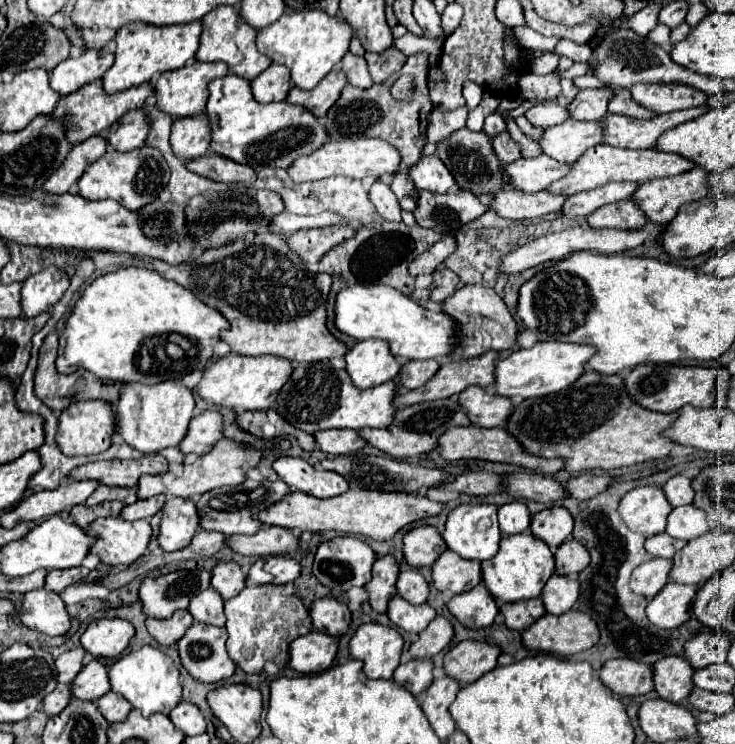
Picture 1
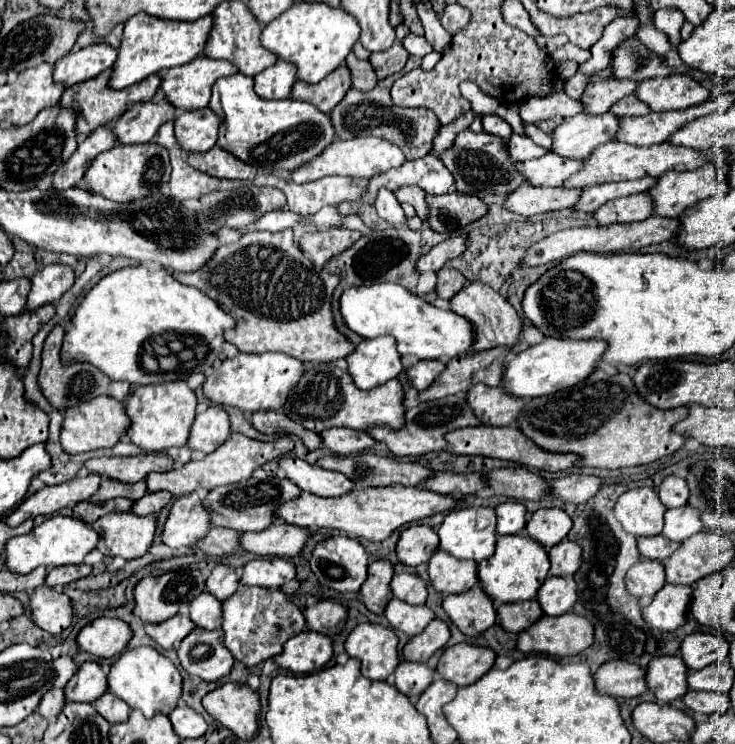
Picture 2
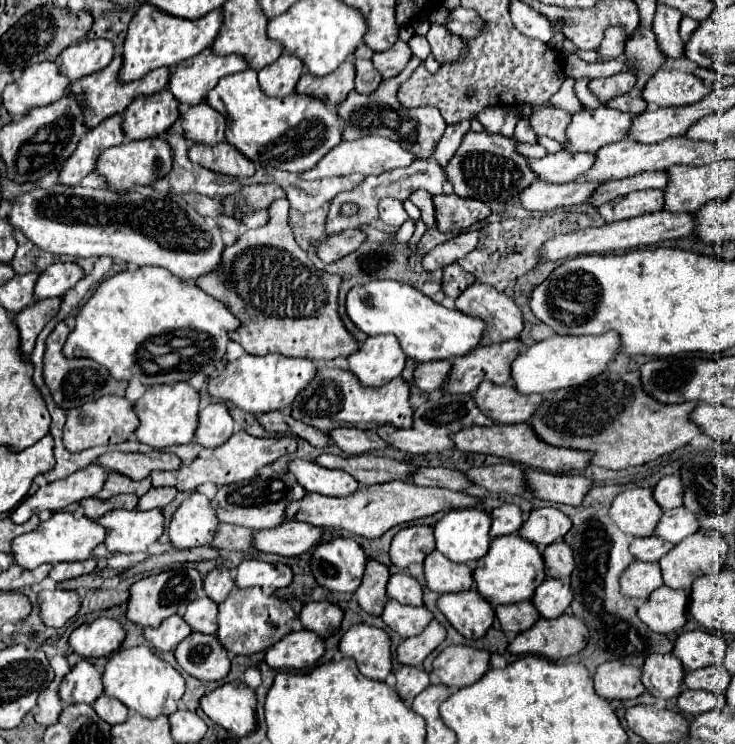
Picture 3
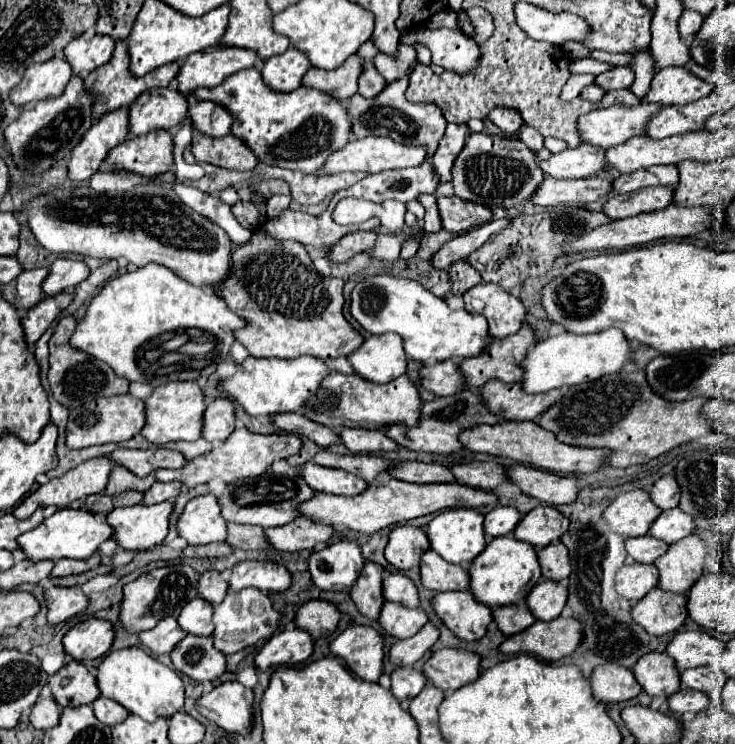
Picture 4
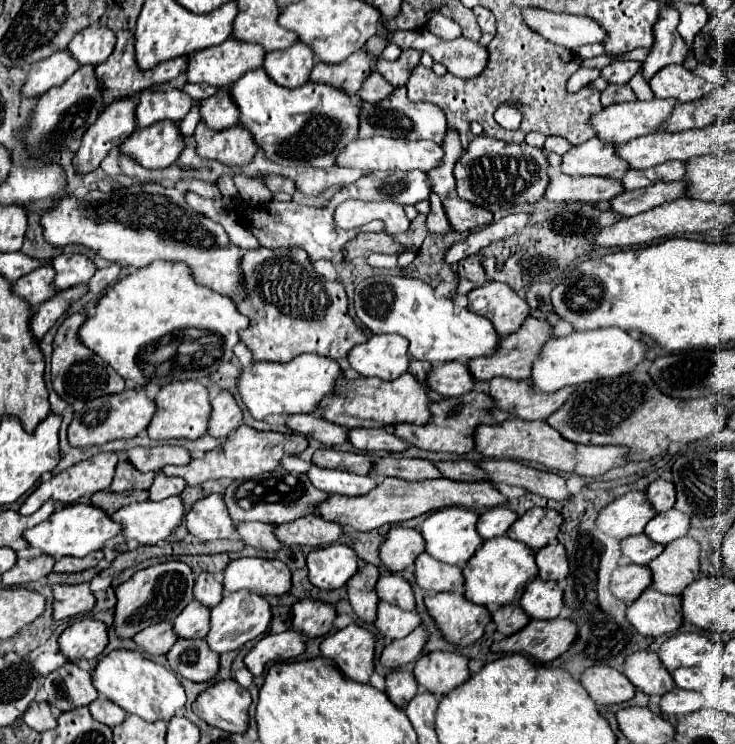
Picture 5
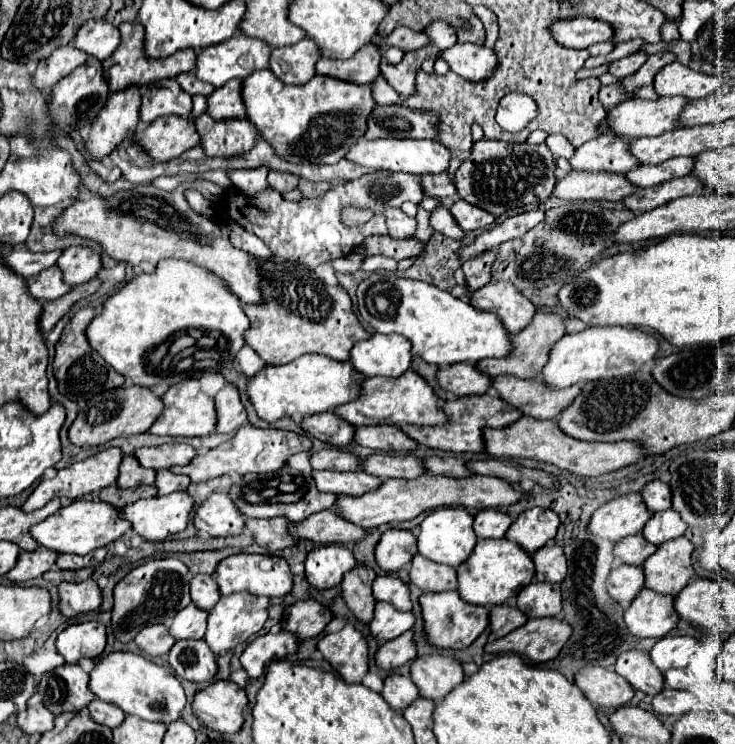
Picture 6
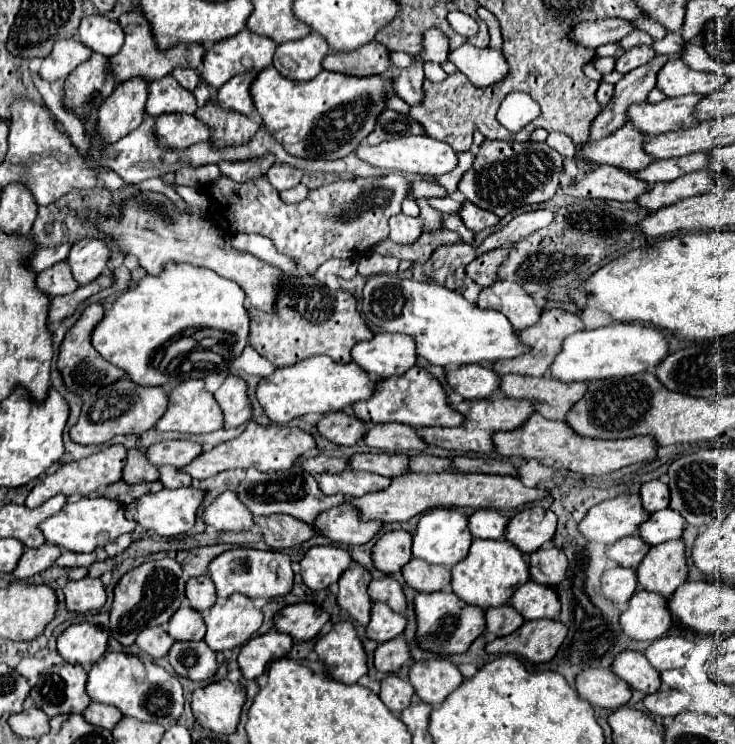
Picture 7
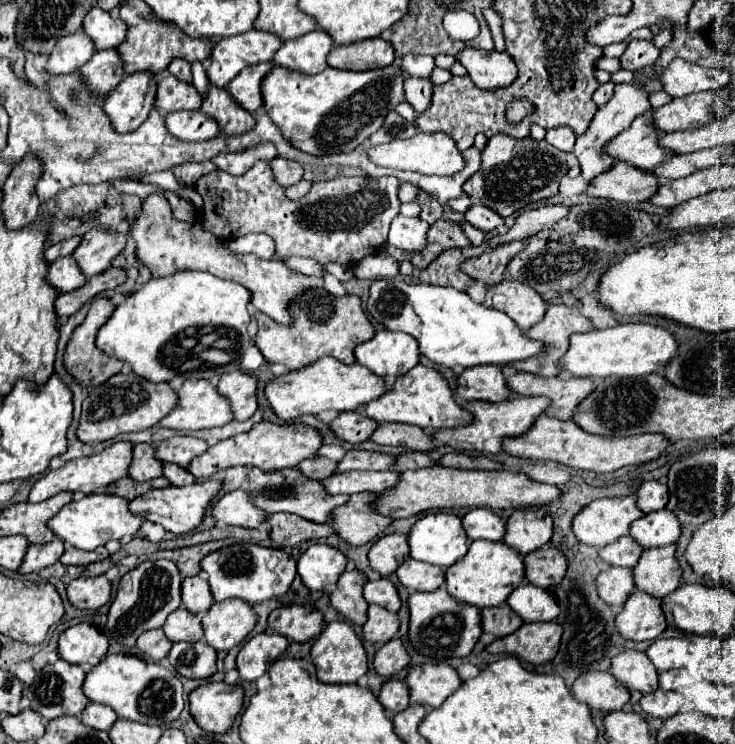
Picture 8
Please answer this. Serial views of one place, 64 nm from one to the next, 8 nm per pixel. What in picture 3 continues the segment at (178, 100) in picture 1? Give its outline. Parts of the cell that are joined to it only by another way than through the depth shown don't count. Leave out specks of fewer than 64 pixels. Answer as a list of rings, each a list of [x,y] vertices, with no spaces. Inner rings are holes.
[[[200,52],[196,58],[188,58],[188,62],[180,62],[174,66],[170,74],[170,92],[182,104],[198,104],[206,98],[208,90],[216,86],[216,82],[228,74],[236,74],[248,68],[248,62],[238,54],[218,56],[214,52]]]

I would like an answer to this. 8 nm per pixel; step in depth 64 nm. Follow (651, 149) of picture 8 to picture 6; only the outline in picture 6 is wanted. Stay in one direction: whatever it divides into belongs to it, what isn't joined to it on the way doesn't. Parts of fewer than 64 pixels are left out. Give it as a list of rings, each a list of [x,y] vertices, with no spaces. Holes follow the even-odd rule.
[[[602,134],[580,148],[576,148],[574,156],[570,158],[570,164],[574,170],[604,170],[604,172],[616,172],[616,174],[628,174],[628,170],[634,170],[640,166],[632,154],[628,154],[628,146],[632,144],[630,138],[616,138],[616,134]]]

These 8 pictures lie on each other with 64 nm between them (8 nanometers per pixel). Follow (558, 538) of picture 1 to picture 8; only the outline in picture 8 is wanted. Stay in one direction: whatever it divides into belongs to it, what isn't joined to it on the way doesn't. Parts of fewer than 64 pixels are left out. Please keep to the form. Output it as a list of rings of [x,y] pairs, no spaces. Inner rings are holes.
[[[542,508],[514,510],[506,522],[504,542],[514,548],[520,556],[526,556],[546,542],[552,536],[552,518]]]

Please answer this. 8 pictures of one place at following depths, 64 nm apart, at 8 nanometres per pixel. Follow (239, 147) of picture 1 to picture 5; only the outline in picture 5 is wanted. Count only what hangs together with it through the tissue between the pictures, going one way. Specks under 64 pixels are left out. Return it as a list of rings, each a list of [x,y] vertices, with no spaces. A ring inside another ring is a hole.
[[[264,68],[246,72],[230,86],[232,98],[240,108],[240,124],[248,128],[266,156],[282,166],[314,166],[328,168],[336,154],[358,136],[362,98],[322,86],[320,82],[306,82],[300,88],[278,86],[264,74]],[[184,84],[184,92],[190,94],[194,100],[204,100],[204,98],[210,98],[212,94],[216,94],[218,88],[212,88],[212,86],[204,86],[204,84]]]

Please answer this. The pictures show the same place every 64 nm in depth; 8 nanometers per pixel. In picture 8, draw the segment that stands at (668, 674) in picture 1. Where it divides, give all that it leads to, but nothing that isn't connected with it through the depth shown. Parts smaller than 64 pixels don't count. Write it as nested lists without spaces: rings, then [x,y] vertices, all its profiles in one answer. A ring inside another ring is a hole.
[[[636,650],[620,652],[616,658],[612,658],[610,672],[626,688],[638,690],[642,694],[654,692],[658,688],[658,672],[644,652]]]

